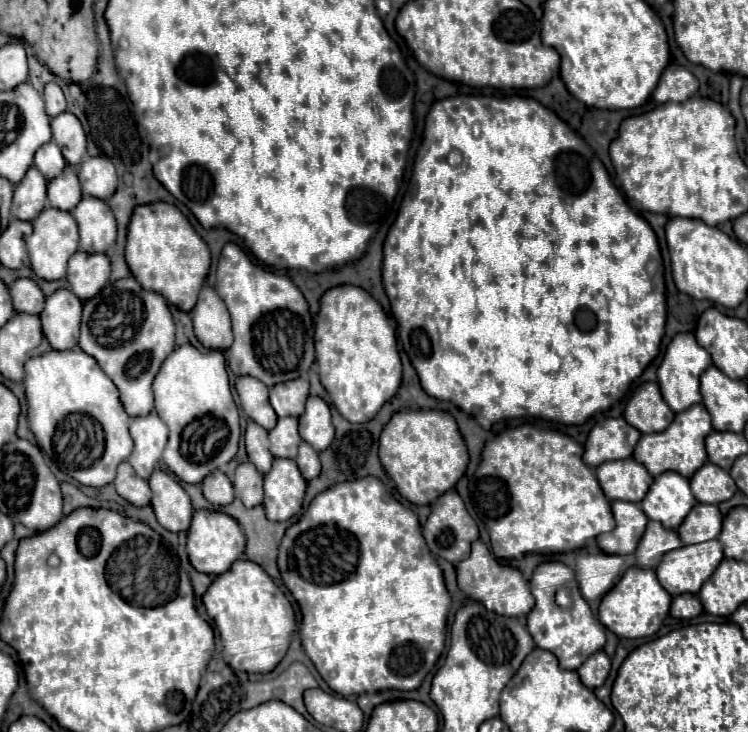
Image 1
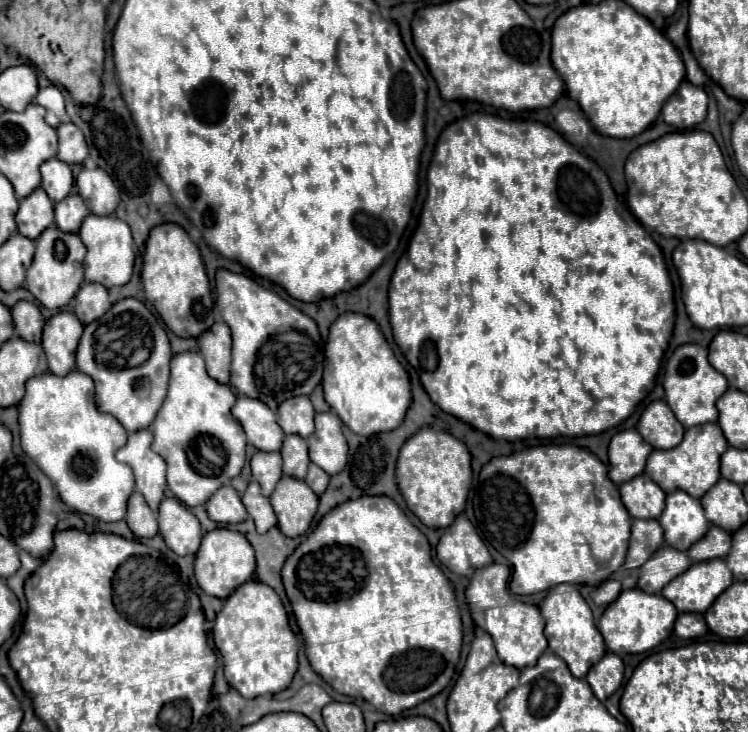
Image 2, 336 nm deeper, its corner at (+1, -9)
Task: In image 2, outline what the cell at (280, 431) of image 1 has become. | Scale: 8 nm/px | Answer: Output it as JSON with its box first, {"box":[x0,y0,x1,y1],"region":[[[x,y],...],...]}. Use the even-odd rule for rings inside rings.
{"box":[280,435,310,479],"region":[[[288,435],[284,439],[280,453],[282,453],[282,459],[284,459],[284,475],[294,477],[294,479],[304,479],[308,465],[310,465],[306,439],[296,437],[296,435]]]}

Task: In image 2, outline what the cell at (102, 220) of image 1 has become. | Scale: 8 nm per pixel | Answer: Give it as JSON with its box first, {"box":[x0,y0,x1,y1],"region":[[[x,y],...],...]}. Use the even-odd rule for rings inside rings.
{"box":[80,215,134,289],"region":[[[88,215],[84,219],[84,227],[80,227],[80,239],[84,229],[84,245],[86,245],[86,257],[84,257],[84,279],[96,281],[104,285],[106,289],[116,285],[126,285],[132,277],[134,269],[134,239],[130,233],[128,223],[124,223],[118,217],[96,217]]]}

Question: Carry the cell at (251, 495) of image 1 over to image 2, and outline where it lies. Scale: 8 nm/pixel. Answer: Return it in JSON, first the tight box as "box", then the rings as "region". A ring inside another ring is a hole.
{"box":[242,481,276,533],"region":[[[250,481],[246,493],[242,495],[242,501],[248,515],[254,519],[258,533],[266,533],[268,529],[276,527],[276,513],[270,505],[270,499],[260,493],[260,485],[256,481]]]}

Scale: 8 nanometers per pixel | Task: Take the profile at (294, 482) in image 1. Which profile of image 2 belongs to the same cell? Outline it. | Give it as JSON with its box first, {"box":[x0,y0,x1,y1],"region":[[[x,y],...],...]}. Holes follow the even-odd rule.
{"box":[270,477,318,537],"region":[[[292,477],[280,479],[270,503],[278,517],[278,529],[286,537],[298,537],[306,533],[318,509],[316,493],[312,493],[304,481]]]}

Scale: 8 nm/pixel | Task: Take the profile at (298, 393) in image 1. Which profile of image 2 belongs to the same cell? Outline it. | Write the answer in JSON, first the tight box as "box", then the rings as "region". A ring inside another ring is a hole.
{"box":[278,397,314,437],"region":[[[292,397],[280,403],[278,425],[286,435],[308,437],[314,433],[314,407],[308,397]]]}

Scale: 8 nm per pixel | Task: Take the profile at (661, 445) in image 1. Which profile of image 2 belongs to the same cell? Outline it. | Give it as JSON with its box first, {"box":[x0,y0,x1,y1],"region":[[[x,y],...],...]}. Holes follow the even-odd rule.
{"box":[644,423,728,499],"region":[[[718,423],[690,427],[690,429],[686,429],[684,441],[678,447],[670,449],[670,451],[654,449],[652,455],[648,457],[648,465],[646,465],[644,473],[652,481],[656,481],[656,485],[660,485],[666,493],[682,489],[688,495],[702,499],[702,495],[712,485],[716,485],[716,481],[720,479],[720,457],[726,449],[728,449],[728,441],[726,441],[722,429],[718,427]]]}

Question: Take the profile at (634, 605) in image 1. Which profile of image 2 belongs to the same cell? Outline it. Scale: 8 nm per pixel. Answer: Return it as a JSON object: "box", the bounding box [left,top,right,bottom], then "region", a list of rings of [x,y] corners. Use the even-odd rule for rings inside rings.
{"box":[598,589,678,655],"region":[[[628,589],[628,591],[622,591],[620,597],[612,605],[608,605],[608,609],[604,611],[598,623],[598,629],[604,635],[606,647],[612,653],[622,655],[624,651],[624,653],[636,655],[636,653],[646,653],[658,647],[672,633],[676,617],[678,617],[676,607],[662,595],[658,593],[650,595],[640,589]]]}

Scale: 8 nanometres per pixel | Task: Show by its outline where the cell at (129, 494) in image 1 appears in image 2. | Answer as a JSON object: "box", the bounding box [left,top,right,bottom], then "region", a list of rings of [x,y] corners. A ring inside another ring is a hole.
{"box":[126,491,158,539],"region":[[[134,491],[132,497],[128,499],[126,521],[128,521],[128,527],[132,529],[132,533],[136,537],[152,539],[154,535],[158,535],[156,515],[152,513],[152,509],[148,509],[148,503],[144,501],[144,497],[138,491]]]}

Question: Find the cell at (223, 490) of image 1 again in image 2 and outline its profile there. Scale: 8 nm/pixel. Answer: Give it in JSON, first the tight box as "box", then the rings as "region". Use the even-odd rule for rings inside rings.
{"box":[206,487,248,523],"region":[[[220,487],[210,501],[206,503],[206,511],[212,521],[216,523],[240,523],[248,517],[240,495],[234,487]]]}

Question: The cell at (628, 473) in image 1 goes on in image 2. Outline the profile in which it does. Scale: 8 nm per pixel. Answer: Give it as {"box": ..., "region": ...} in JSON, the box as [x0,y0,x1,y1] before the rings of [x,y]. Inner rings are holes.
{"box":[620,475,666,519],"region":[[[648,475],[634,477],[620,485],[620,495],[634,519],[658,519],[666,505],[666,493]]]}

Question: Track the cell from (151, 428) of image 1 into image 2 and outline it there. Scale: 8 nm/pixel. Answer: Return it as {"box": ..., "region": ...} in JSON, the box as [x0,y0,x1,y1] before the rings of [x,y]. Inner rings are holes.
{"box":[116,429,166,513],"region":[[[142,429],[128,435],[128,443],[118,449],[116,459],[132,467],[136,477],[136,491],[144,495],[150,509],[156,513],[166,491],[166,463],[152,451],[152,431]]]}

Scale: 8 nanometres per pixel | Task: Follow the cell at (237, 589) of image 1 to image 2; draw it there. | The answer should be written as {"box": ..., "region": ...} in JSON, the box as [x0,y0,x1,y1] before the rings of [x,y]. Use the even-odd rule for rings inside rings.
{"box":[214,581,298,697],"region":[[[246,581],[226,601],[214,621],[214,643],[222,655],[224,675],[242,697],[274,695],[290,687],[298,669],[298,641],[288,625],[288,615],[272,587]]]}

